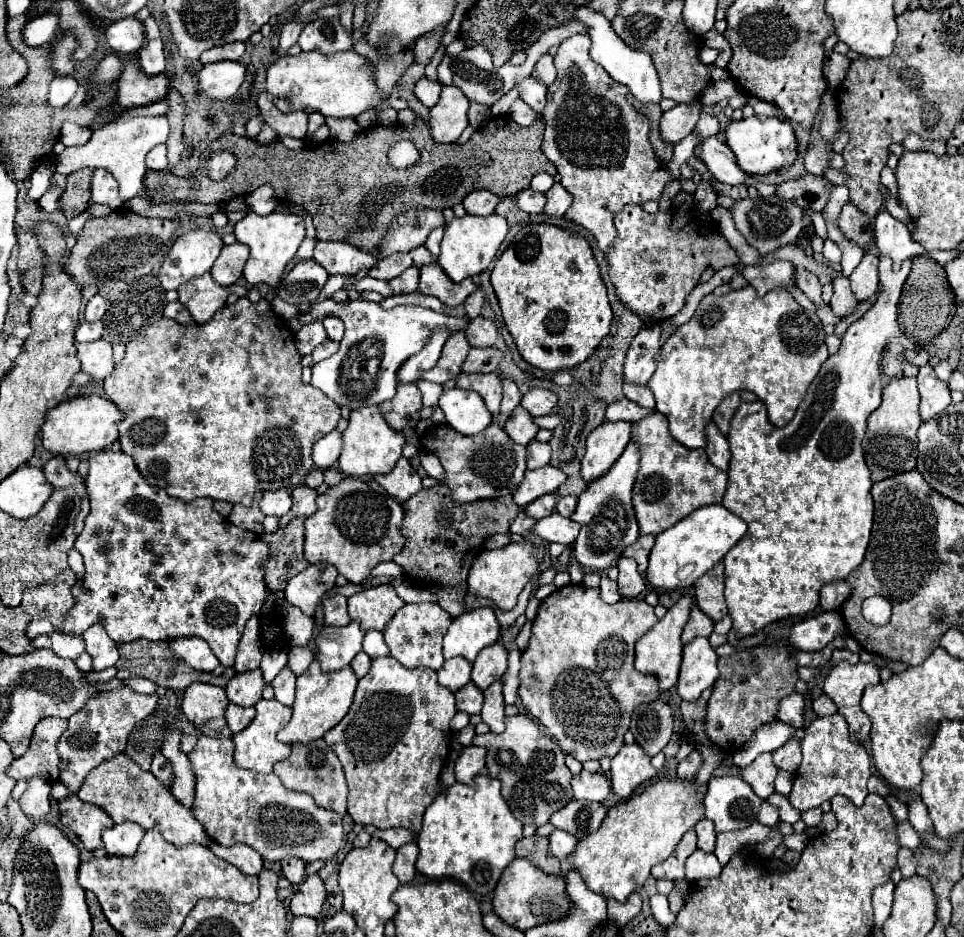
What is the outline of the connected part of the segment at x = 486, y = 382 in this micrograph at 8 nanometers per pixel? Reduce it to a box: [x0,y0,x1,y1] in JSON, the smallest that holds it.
[457,373,503,415]

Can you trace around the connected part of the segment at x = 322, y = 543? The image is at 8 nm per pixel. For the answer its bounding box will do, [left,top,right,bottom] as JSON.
[305,477,405,583]

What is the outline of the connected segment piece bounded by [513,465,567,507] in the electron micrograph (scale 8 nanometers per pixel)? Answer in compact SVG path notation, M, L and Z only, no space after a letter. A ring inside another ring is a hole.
M545 465L545 467L539 467L539 469L527 471L521 485L513 493L513 501L519 507L525 507L541 495L555 493L565 479L567 479L567 475L553 465Z

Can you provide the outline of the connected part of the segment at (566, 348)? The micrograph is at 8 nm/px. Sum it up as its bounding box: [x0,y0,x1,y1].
[491,223,609,371]

